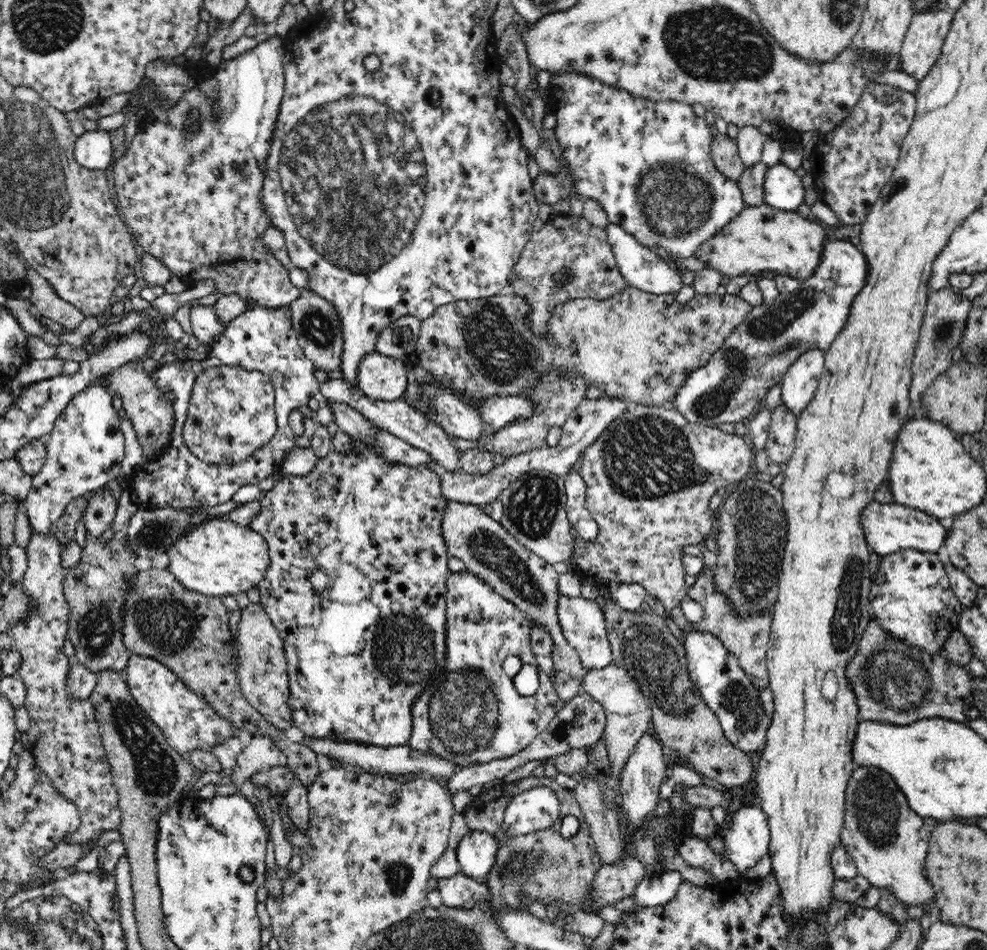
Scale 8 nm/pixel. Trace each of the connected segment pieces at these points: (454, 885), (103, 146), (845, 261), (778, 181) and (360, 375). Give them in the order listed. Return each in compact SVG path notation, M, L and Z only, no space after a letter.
M461 872L440 879L437 891L441 894L444 905L466 909L472 908L480 899L487 899L487 894L490 893L481 880L465 876Z
M86 131L76 140L74 155L80 166L105 171L112 164L112 138L109 131Z
M826 237L821 248L820 264L812 277L801 281L801 286L792 292L781 293L772 303L763 303L748 312L748 316L737 324L735 330L725 338L722 347L708 362L695 368L678 387L674 400L666 405L680 413L692 424L716 427L723 422L740 422L760 406L766 394L776 382L782 380L789 366L802 354L812 348L826 352L830 344L842 332L854 296L864 288L868 280L868 265L862 252L850 241L841 241Z
M778 163L773 167L766 170L766 176L764 178L764 202L766 205L771 205L778 210L784 212L797 212L798 207L804 204L804 198L806 198L806 190L802 179L794 170L788 168L783 163Z
M374 350L363 356L357 366L357 387L376 400L402 399L407 383L407 368L402 359Z

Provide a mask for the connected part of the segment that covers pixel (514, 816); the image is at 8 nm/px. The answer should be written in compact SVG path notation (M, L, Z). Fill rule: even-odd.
M547 787L521 792L507 803L502 826L508 835L523 835L550 828L561 814L558 797Z

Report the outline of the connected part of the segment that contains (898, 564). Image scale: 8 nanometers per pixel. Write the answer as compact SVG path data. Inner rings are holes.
M901 549L881 557L874 590L868 600L872 614L884 625L884 630L935 654L943 648L947 636L958 627L963 606L952 590L945 557L942 553Z

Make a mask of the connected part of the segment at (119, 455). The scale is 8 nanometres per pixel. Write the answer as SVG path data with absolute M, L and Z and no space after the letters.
M106 376L98 384L92 384L84 392L76 394L75 398L65 407L60 418L56 420L54 430L45 439L47 456L44 466L32 477L28 494L22 499L30 528L36 536L48 536L48 534L55 533L60 516L72 500L82 497L86 492L97 490L106 482L114 481L121 474L125 438L120 430L119 414L111 405L112 396L103 387L105 378Z

